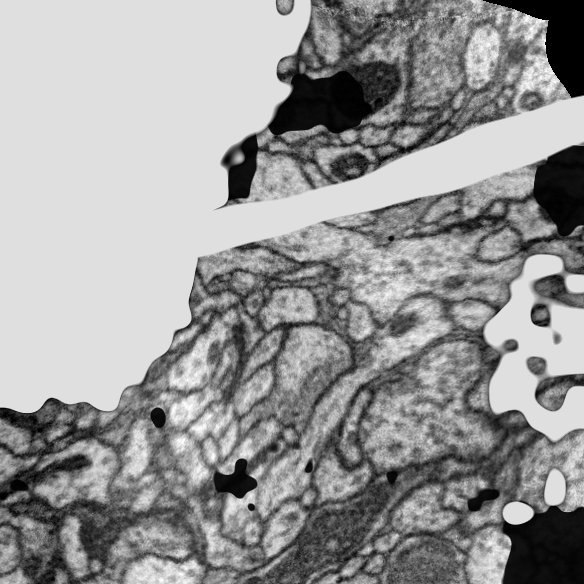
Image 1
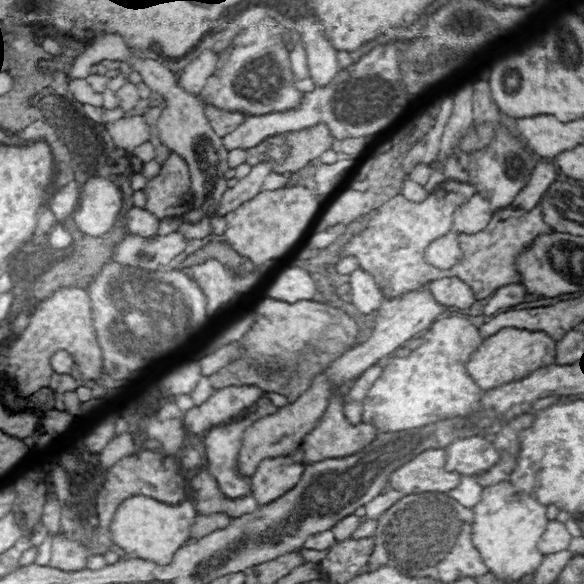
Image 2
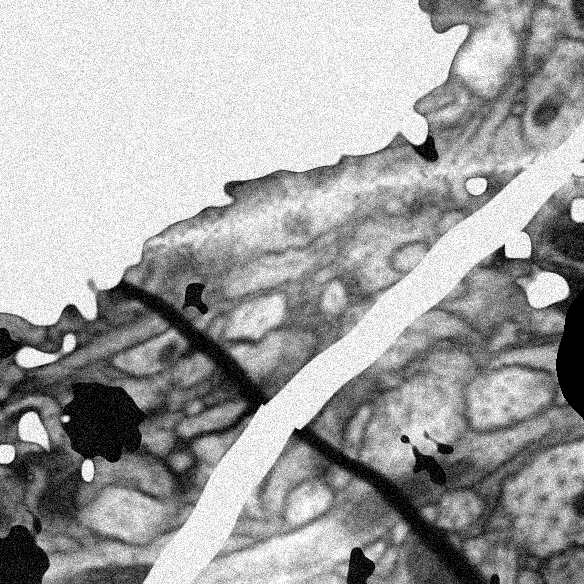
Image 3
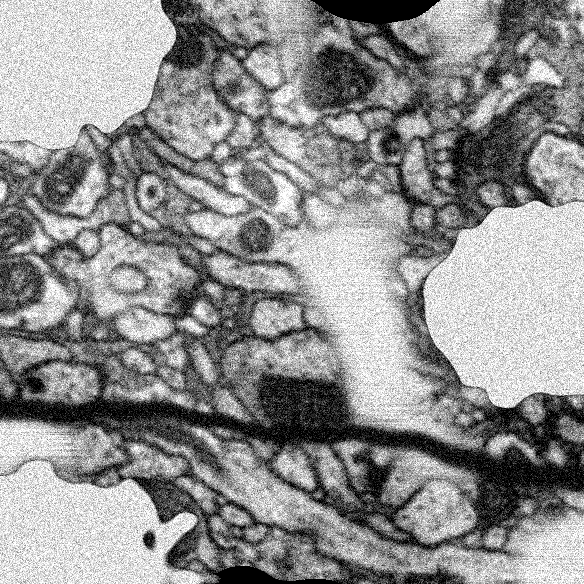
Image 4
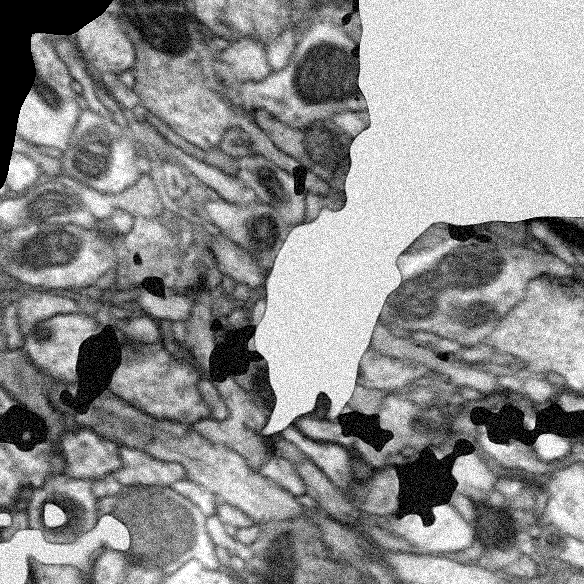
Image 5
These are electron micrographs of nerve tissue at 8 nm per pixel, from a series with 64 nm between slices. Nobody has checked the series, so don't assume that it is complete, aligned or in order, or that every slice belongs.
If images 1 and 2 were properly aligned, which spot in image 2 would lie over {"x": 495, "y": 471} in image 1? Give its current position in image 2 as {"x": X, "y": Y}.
{"x": 496, "y": 439}

